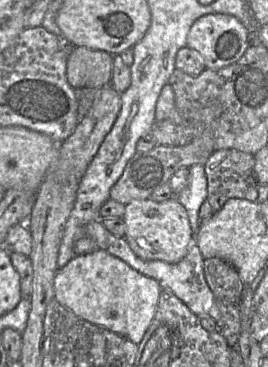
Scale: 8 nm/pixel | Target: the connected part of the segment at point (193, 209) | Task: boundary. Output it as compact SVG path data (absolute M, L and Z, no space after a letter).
M197 164L189 167L189 183L187 187L183 191L181 191L178 195L175 195L175 197L186 209L188 219L190 222L190 227L192 230L192 236L194 237L194 242L195 242L195 237L198 233L199 226L200 226L199 210L201 205L207 198L207 177L205 174L204 165Z

